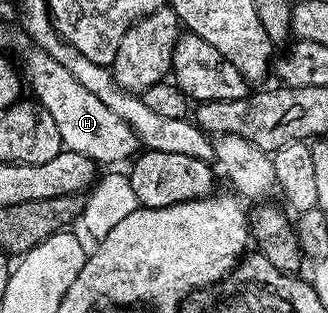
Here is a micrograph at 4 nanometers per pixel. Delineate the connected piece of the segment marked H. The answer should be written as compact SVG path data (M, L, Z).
M31 47L26 51L22 62L22 72L25 81L28 82L34 93L33 97L43 105L43 107L50 112L50 116L54 118L55 125L58 126L58 132L61 143L65 149L78 152L86 157L91 158L95 163L112 164L108 166L116 166L118 162L125 160L129 161L132 157L135 157L140 150L141 143L137 135L131 129L126 121L122 120L115 112L111 112L105 104L100 102L100 99L92 94L87 88L84 88L78 80L74 79L72 74L59 64L57 60L54 60L48 53L43 52L37 47Z

